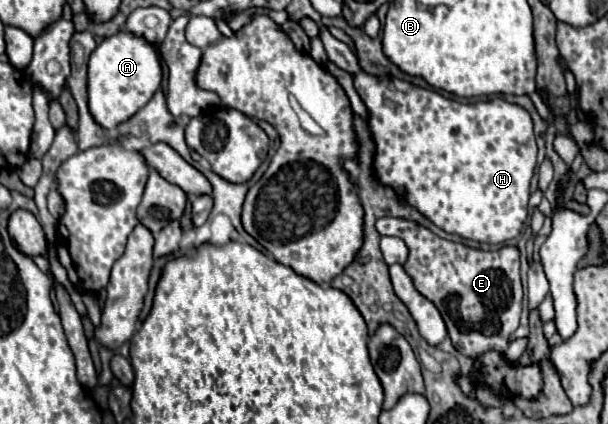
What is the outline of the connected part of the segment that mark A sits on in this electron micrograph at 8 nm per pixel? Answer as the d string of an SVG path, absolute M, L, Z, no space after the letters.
M118 32L104 38L102 44L90 54L88 62L88 110L96 124L110 130L130 120L160 88L162 66L160 60L144 38L130 32Z

